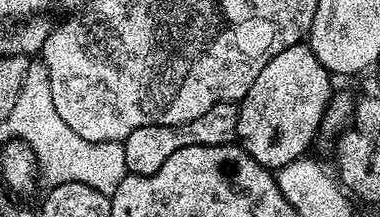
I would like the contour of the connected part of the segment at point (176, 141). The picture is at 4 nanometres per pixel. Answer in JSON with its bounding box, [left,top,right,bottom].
[123,101,239,176]

